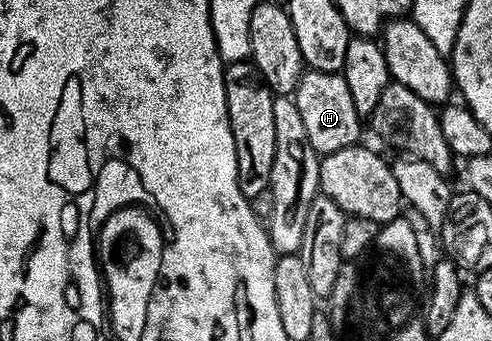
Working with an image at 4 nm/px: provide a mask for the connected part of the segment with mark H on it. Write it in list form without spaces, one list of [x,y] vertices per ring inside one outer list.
[[[305,71],[296,87],[294,99],[298,106],[298,114],[302,114],[302,122],[306,126],[306,138],[318,154],[348,148],[361,139],[359,136],[362,117],[354,110],[350,86],[346,86],[341,73]]]

